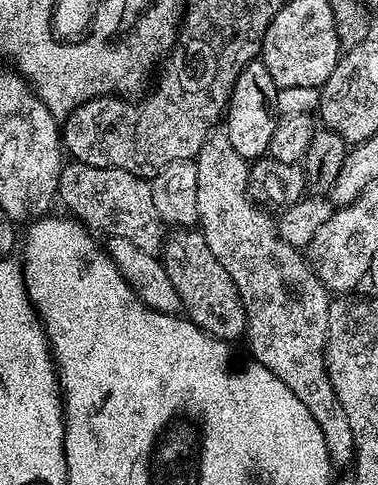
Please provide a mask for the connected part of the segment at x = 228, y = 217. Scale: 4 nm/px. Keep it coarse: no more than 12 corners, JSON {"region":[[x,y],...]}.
{"region":[[215,128],[196,208],[249,353],[312,412],[335,467],[354,433],[326,371],[331,291],[250,196]]}

